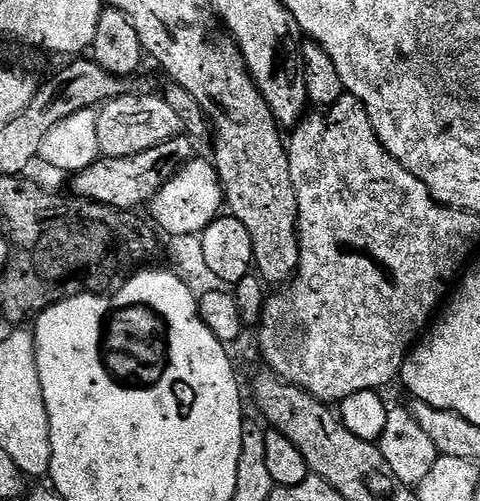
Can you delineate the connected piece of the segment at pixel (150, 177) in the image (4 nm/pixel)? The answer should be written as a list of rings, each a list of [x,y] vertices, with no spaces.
[[[184,135],[173,137],[169,141],[159,143],[147,151],[139,151],[130,157],[101,157],[91,167],[83,171],[72,174],[72,192],[82,201],[93,201],[96,205],[106,205],[112,209],[124,209],[126,211],[140,210],[140,205],[148,206],[152,202],[153,196],[157,194],[163,186],[170,181],[176,173],[182,169],[189,161],[194,160],[194,142]]]

